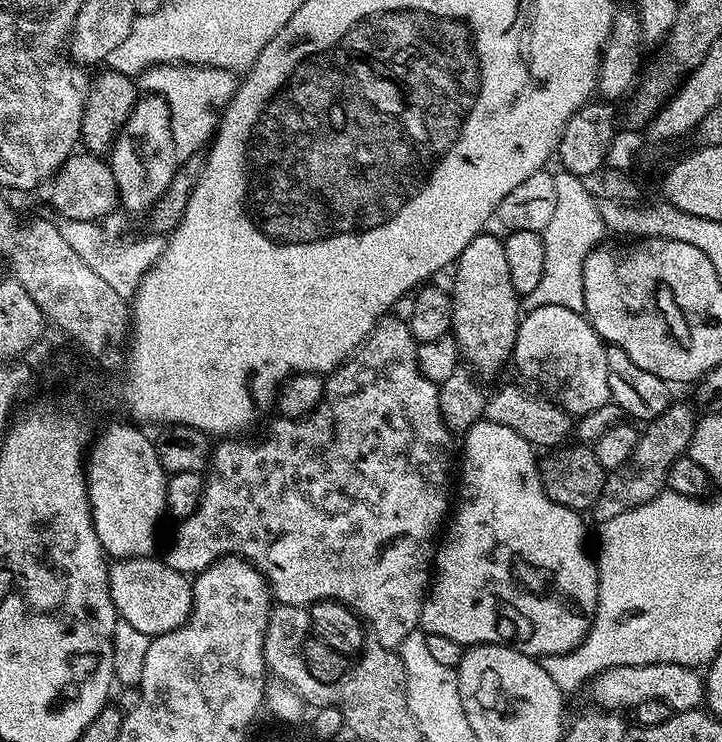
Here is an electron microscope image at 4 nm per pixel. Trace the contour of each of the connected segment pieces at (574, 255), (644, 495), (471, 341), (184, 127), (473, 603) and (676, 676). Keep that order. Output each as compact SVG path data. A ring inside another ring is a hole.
M563 170L554 175L554 191L558 203L554 206L554 218L550 218L550 226L546 226L542 233L546 262L542 265L538 286L530 290L526 298L529 309L538 306L566 306L580 312L584 307L582 266L592 249L606 236L597 197L592 197L591 190L584 184L587 183L581 177Z
M673 402L658 418L647 421L646 427L640 432L640 440L634 446L634 454L622 466L611 469L604 477L604 485L592 505L591 515L603 522L610 518L618 518L618 514L626 514L626 510L642 506L665 491L670 466L679 456L685 455L688 443L696 429L697 413L692 413L688 404Z
M488 230L481 232L473 238L470 246L466 246L466 250L462 250L454 265L456 281L450 287L451 335L455 336L456 345L462 349L463 359L481 377L494 375L504 363L512 360L522 319L522 300L510 282L504 241L499 235L491 236L490 233Z
M157 64L140 73L138 84L145 93L158 95L168 103L174 150L183 161L197 155L216 135L224 107L237 90L238 76L230 70L207 68L201 64Z
M481 418L463 433L462 440L464 440L464 465L460 468L460 501L457 504L455 501L454 511L446 524L446 531L434 552L434 579L424 598L419 627L430 636L442 634L442 638L454 638L454 642L458 642L461 646L505 644L507 648L525 652L527 656L533 658L566 654L574 650L587 638L588 627L596 617L596 599L600 581L593 553L591 551L588 553L588 544L584 541L583 518L585 517L579 511L554 503L547 496L541 483L538 456L535 456L537 453L534 451L534 445L526 442L522 434L514 434L514 430L509 430L507 426L498 426L498 422Z
M647 664L646 666L614 666L591 681L592 696L604 710L634 710L638 702L658 698L670 706L673 713L700 708L705 703L705 677L695 668L677 664ZM700 675L700 676L699 676Z

